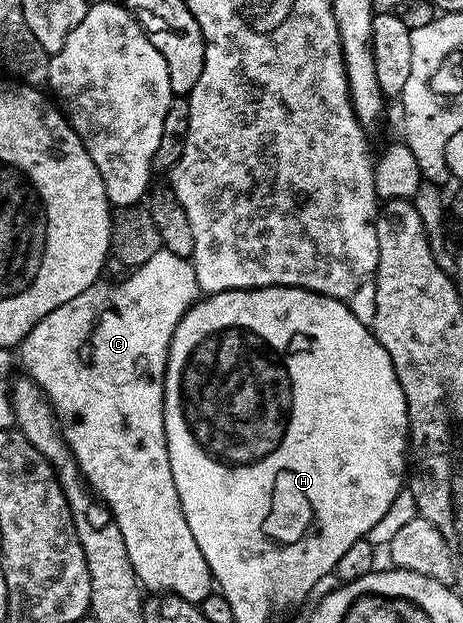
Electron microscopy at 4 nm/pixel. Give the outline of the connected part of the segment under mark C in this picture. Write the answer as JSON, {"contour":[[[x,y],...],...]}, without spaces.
{"contour":[[[162,247],[158,250],[158,254],[154,254],[154,258],[150,258],[140,268],[131,269],[123,278],[108,282],[112,284],[104,284],[105,282],[92,284],[86,290],[82,290],[78,298],[70,298],[66,306],[58,306],[58,310],[50,310],[50,314],[46,314],[46,318],[42,318],[42,322],[38,322],[38,326],[34,326],[34,330],[30,330],[30,334],[26,334],[26,338],[18,346],[18,360],[19,363],[20,360],[24,363],[23,371],[31,376],[34,383],[44,391],[49,404],[56,411],[60,431],[63,432],[64,440],[70,446],[81,476],[84,477],[89,489],[107,504],[118,530],[122,530],[122,542],[126,542],[126,550],[134,566],[136,579],[149,593],[180,596],[183,600],[189,600],[191,604],[198,606],[214,591],[214,581],[206,558],[202,558],[202,550],[198,550],[198,542],[194,542],[196,532],[190,532],[192,524],[188,524],[188,512],[184,512],[184,496],[180,496],[180,484],[176,484],[176,472],[170,472],[172,444],[168,446],[168,383],[164,381],[174,330],[180,319],[190,311],[201,295],[201,277],[196,276],[196,272],[198,273],[197,265],[189,257],[170,254],[170,250]]]}

